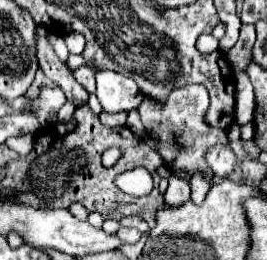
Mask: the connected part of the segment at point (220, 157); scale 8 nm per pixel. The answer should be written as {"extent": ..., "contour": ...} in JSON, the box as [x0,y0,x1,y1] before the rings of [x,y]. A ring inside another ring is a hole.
{"extent":[206,146,236,178],"contour":[[[212,146],[206,152],[206,162],[214,170],[216,176],[226,178],[234,170],[234,166],[236,166],[236,156],[234,156],[230,146],[216,146],[216,148]]]}

